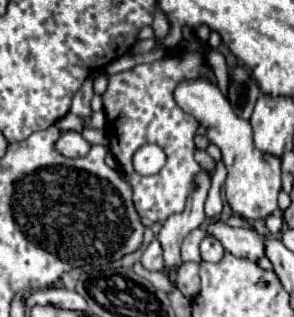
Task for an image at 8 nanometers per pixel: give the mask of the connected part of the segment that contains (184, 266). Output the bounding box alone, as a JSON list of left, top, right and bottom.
[177,263,199,299]

